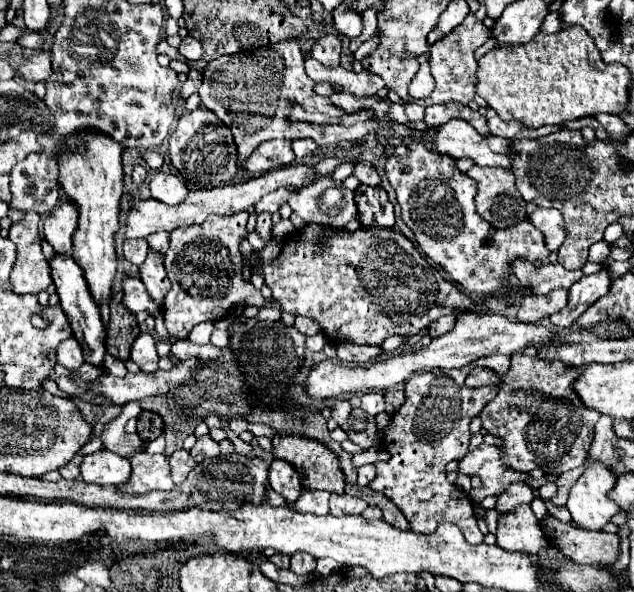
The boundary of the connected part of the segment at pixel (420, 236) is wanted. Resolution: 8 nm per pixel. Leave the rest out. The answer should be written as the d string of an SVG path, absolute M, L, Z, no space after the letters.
M416 142L408 148L406 156L392 154L384 170L402 208L402 220L414 232L414 240L422 252L468 292L482 296L502 294L502 290L508 288L508 262L516 258L548 262L550 252L544 244L544 236L526 220L508 230L498 230L478 216L474 206L476 182L456 168L454 158L444 154L436 156L428 144Z

